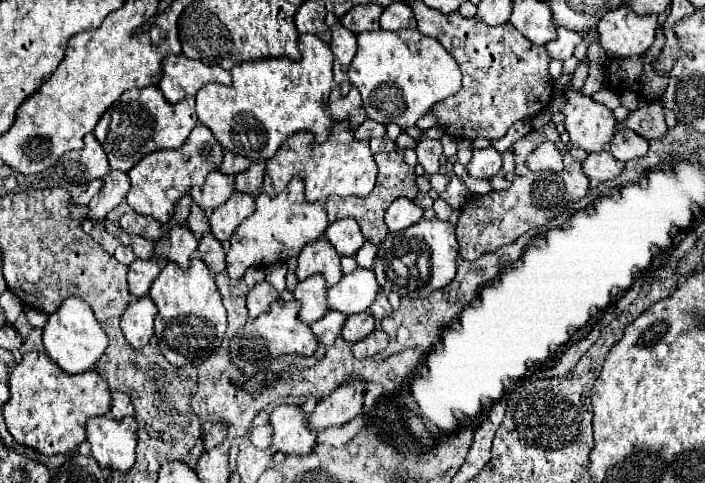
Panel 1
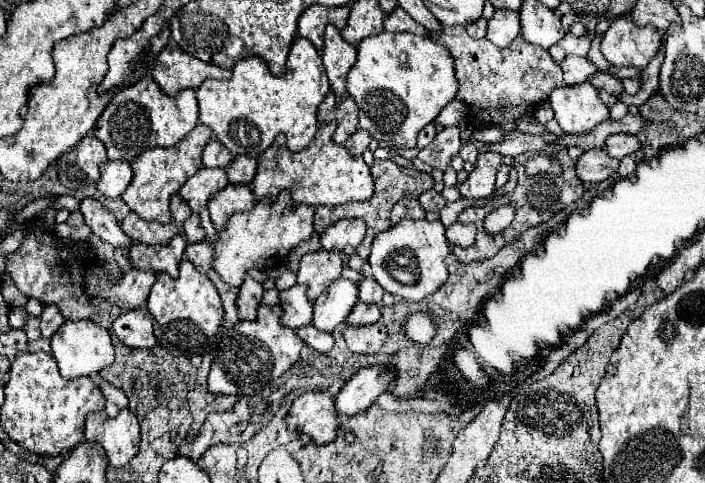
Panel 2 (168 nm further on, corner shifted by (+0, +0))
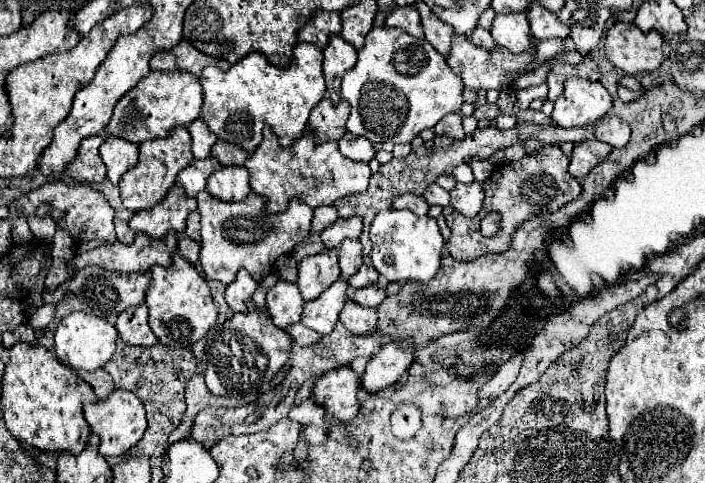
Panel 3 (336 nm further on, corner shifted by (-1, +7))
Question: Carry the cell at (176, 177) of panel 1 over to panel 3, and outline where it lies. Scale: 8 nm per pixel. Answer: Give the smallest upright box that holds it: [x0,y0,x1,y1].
[118,127,194,211]

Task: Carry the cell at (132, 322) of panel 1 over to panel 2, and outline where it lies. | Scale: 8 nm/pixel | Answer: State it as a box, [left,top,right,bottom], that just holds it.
[111,306,157,348]

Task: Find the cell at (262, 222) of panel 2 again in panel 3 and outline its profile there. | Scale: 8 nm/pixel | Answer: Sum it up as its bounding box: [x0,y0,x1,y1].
[198,191,312,285]

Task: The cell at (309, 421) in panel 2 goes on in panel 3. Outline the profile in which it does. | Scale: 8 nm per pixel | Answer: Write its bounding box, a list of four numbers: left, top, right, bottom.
[314,365,360,423]

